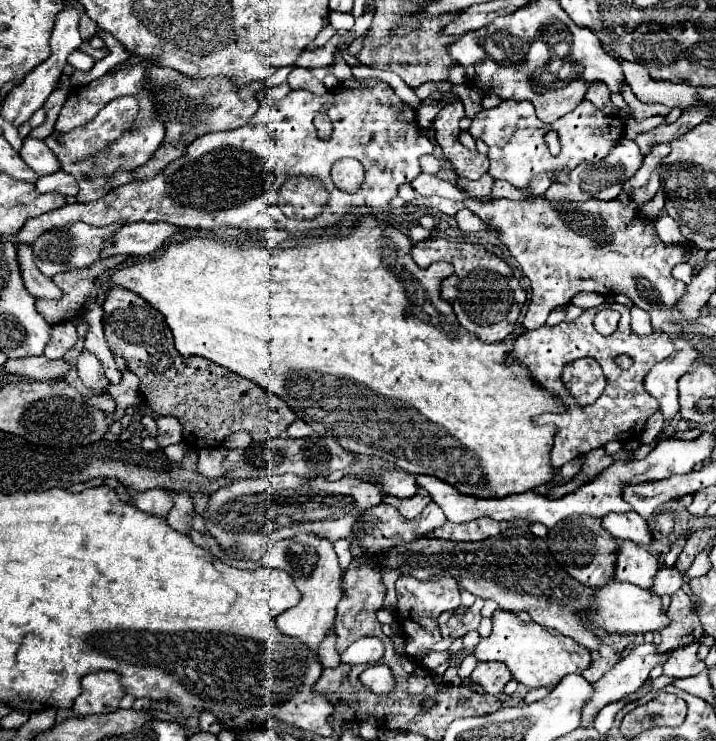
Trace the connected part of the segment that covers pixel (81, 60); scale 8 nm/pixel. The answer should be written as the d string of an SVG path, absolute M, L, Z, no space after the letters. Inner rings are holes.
M74 51L74 53L70 53L70 57L68 57L68 65L72 65L74 69L80 69L80 71L90 71L90 69L94 67L94 59L92 59L88 53Z

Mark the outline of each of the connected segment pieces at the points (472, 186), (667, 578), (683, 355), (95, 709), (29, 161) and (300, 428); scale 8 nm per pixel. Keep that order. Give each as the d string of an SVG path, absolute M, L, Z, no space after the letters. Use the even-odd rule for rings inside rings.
M484 173L478 181L470 181L470 179L458 179L458 187L462 189L462 191L466 191L468 193L468 197L472 197L472 199L478 199L478 201L492 201L494 197L492 197L492 183L494 183L494 179L488 175L488 173Z
M662 567L658 569L656 577L654 577L654 585L650 587L650 591L658 597L662 595L674 595L680 587L682 587L682 575L676 571L676 569L668 569L668 567Z
M676 341L676 353L672 353L666 361L660 361L644 379L646 391L660 403L660 413L664 415L664 421L672 421L678 417L678 377L682 373L690 371L692 363L696 361L696 353L692 345L686 341Z
M96 671L82 677L82 695L74 701L74 711L80 715L110 713L118 709L124 689L116 671Z
M26 137L24 145L20 149L20 157L24 159L24 163L28 167L32 167L38 175L50 175L56 173L60 169L58 159L54 157L54 153L48 149L48 145L40 139L32 139Z
M294 421L290 427L288 427L288 431L286 431L286 435L290 437L290 439L300 439L300 437L308 437L312 433L312 429L310 429L310 425L306 425L304 421Z

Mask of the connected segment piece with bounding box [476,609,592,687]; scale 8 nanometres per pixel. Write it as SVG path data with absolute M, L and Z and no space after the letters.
M494 611L492 615L492 633L490 637L482 639L482 643L476 647L476 659L478 661L502 661L510 667L516 681L528 685L528 687L554 687L564 675L568 673L582 673L586 665L592 661L590 651L570 637L564 637L560 633L554 633L534 621L524 623L516 613L510 611Z

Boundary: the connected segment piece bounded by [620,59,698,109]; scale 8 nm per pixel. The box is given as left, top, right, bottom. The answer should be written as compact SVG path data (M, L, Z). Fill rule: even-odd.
M622 61L624 77L630 83L634 95L642 103L662 103L666 107L680 107L686 109L694 105L696 99L696 89L688 83L668 83L668 81L654 81L648 75L648 69L644 65L632 63L632 61Z

